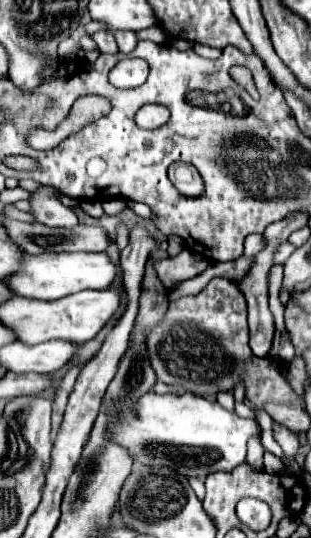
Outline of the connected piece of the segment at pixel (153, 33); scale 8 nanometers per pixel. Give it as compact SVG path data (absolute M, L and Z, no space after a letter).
M152 26L152 28L140 30L140 32L136 32L136 34L138 34L138 40L152 40L152 42L156 42L156 44L166 42L166 38L168 38L168 34L166 34L160 26Z

